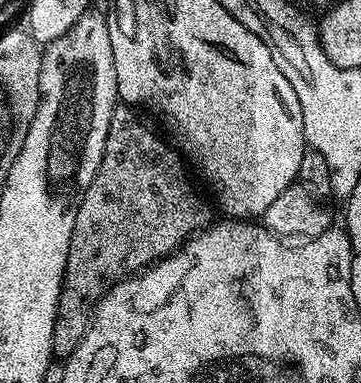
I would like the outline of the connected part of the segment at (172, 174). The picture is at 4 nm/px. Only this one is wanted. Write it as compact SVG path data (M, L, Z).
M126 104L116 105L101 164L79 200L69 240L69 256L65 260L57 316L53 320L51 353L56 359L66 360L71 357L91 326L96 306L116 282L140 273L160 258L168 258L184 242L208 225L207 206L203 203L202 196L195 191L194 184L187 179L187 170L183 167L184 159L180 151L170 145L167 147L141 119L135 118L135 114L136 111Z

